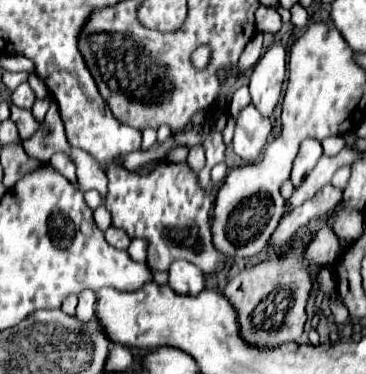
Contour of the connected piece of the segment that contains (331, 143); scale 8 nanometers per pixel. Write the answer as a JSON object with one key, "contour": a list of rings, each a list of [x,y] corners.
{"contour":[[[327,137],[327,139],[323,141],[325,155],[329,155],[329,157],[335,157],[343,147],[345,147],[345,141],[343,141],[341,137]]]}

